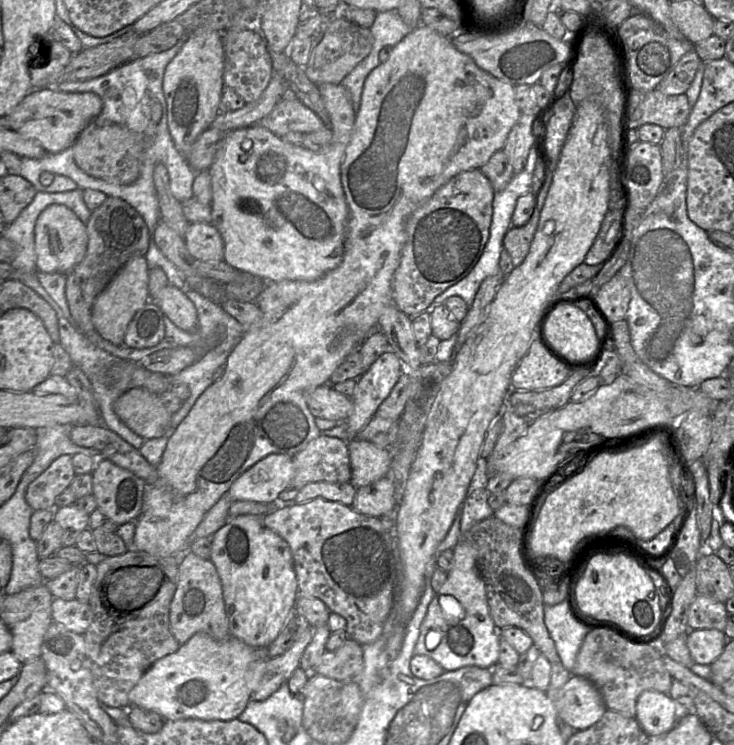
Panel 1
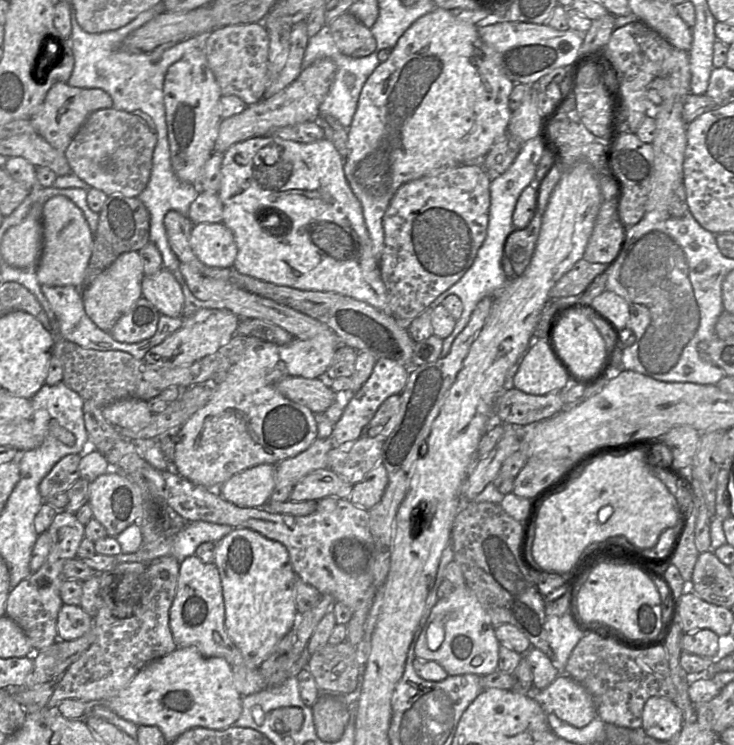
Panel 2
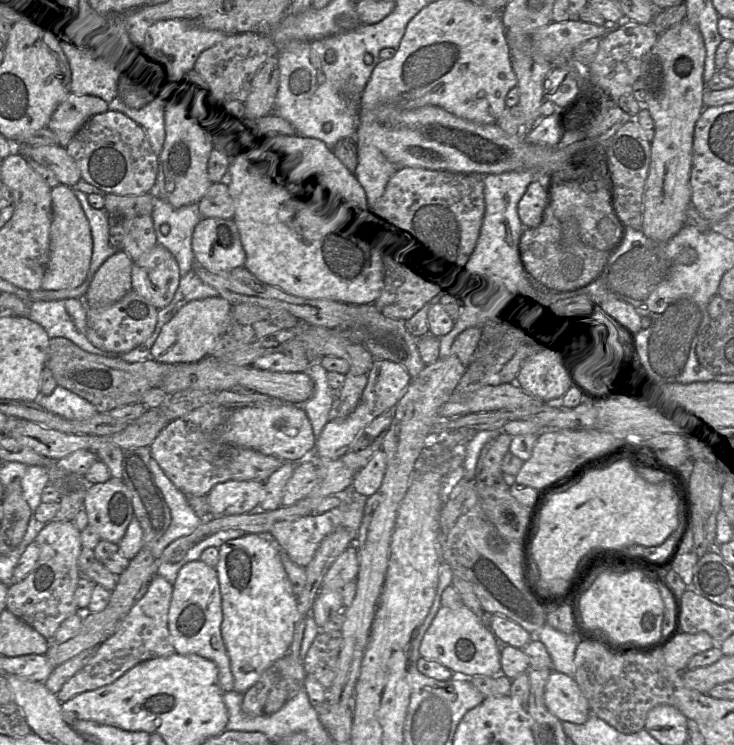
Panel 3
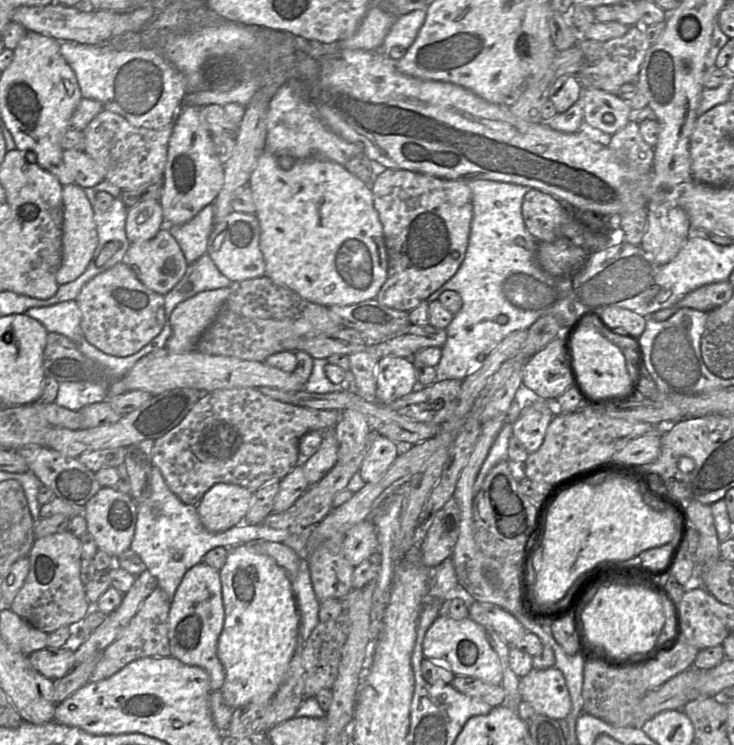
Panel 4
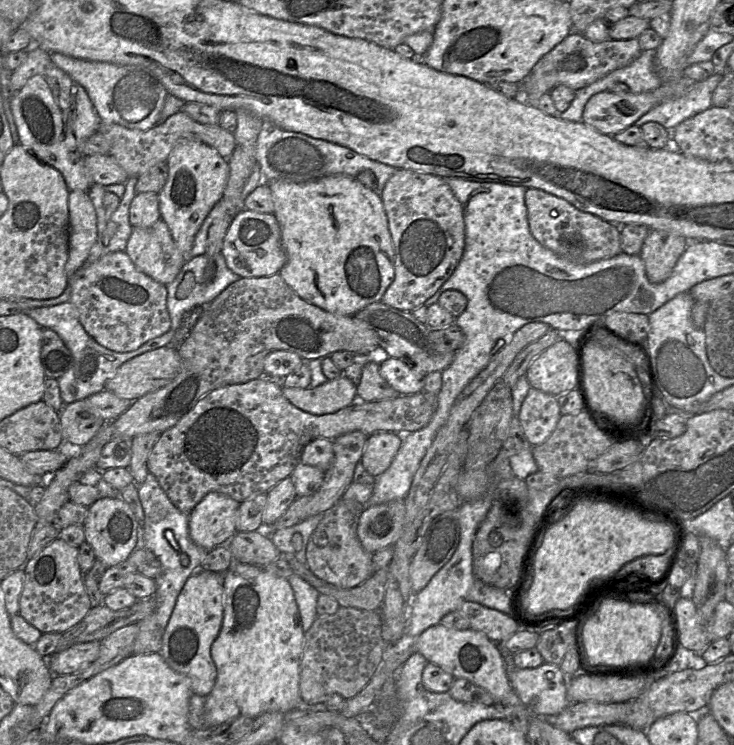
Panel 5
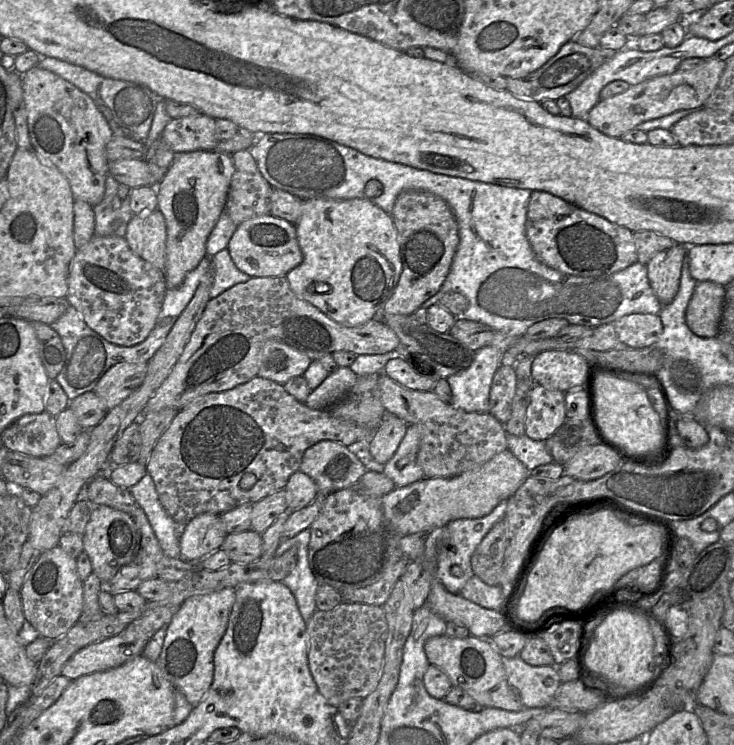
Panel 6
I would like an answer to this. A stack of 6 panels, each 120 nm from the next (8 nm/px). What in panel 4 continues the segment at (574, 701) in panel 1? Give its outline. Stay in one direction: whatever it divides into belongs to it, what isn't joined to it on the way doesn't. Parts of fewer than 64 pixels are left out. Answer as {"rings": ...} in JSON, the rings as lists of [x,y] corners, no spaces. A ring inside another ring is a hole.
{"rings":[[[551,667],[532,669],[520,678],[520,695],[537,714],[554,720],[564,720],[571,710],[571,699],[562,672]]]}

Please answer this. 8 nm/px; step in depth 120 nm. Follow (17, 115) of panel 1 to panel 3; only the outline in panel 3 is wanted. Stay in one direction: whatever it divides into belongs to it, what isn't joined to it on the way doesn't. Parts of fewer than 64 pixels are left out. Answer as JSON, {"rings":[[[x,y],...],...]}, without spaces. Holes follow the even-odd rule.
{"rings":[[[70,92],[52,114],[47,127],[57,136],[59,145],[66,147],[81,127],[94,115],[107,111],[108,104],[100,97]]]}

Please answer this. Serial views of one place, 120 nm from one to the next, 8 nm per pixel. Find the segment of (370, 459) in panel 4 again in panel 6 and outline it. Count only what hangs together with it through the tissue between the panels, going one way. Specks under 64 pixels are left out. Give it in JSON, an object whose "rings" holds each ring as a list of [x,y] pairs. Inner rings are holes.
{"rings":[[[386,414],[381,425],[368,439],[368,447],[373,459],[386,465],[397,451],[407,428],[408,425],[400,418]]]}

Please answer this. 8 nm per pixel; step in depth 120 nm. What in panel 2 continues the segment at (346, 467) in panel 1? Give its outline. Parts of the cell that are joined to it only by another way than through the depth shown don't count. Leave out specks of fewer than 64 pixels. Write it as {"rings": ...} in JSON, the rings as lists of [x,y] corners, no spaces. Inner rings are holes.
{"rings":[[[317,438],[312,445],[305,451],[279,462],[276,465],[275,488],[269,501],[285,502],[290,499],[291,492],[295,485],[306,475],[318,469],[328,468],[328,453],[335,446],[332,438]]]}

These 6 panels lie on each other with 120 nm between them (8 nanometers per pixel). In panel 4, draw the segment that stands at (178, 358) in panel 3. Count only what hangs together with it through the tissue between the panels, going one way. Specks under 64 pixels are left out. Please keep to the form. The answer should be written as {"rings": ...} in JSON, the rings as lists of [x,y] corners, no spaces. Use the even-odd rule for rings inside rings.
{"rings":[[[229,288],[203,291],[178,304],[169,319],[171,334],[165,348],[176,354],[195,350],[200,336],[214,321],[229,294]]]}

